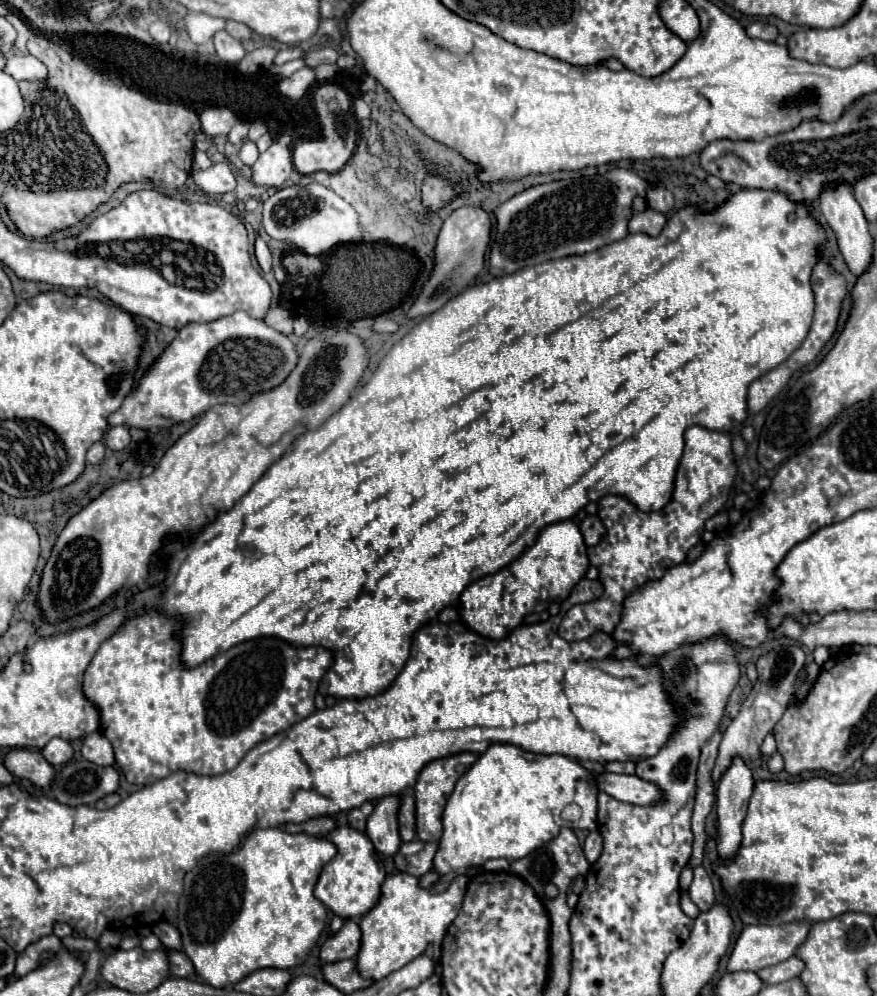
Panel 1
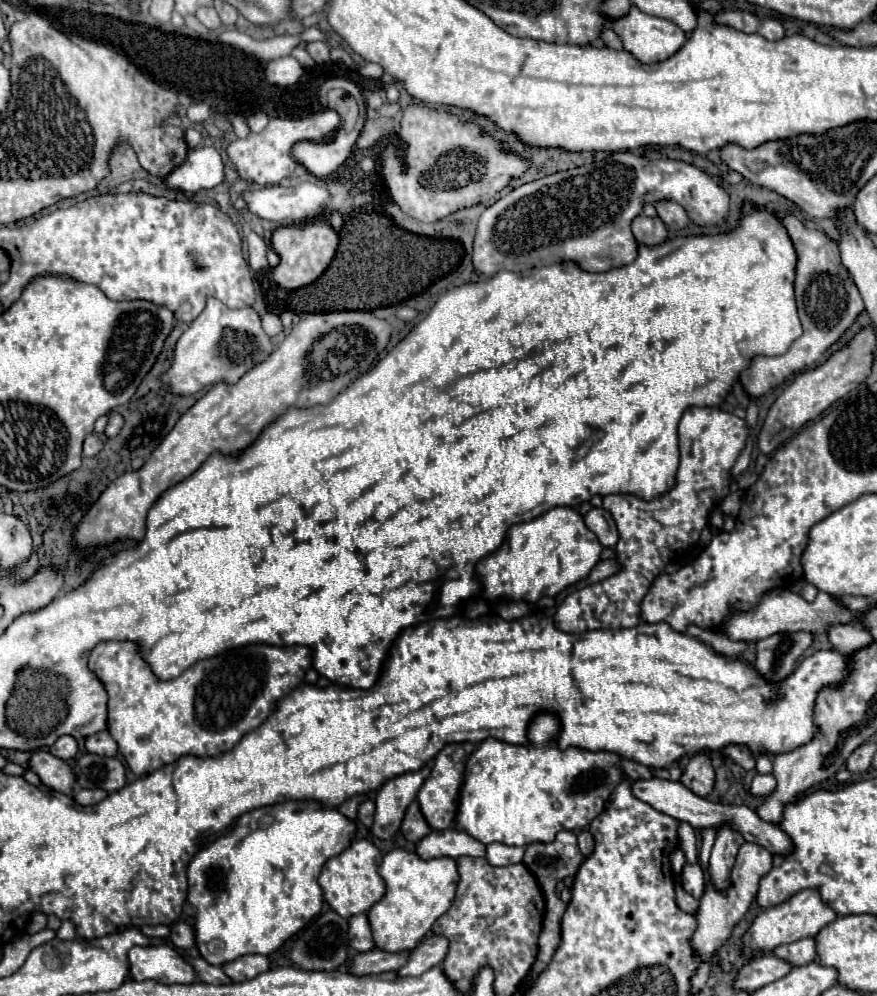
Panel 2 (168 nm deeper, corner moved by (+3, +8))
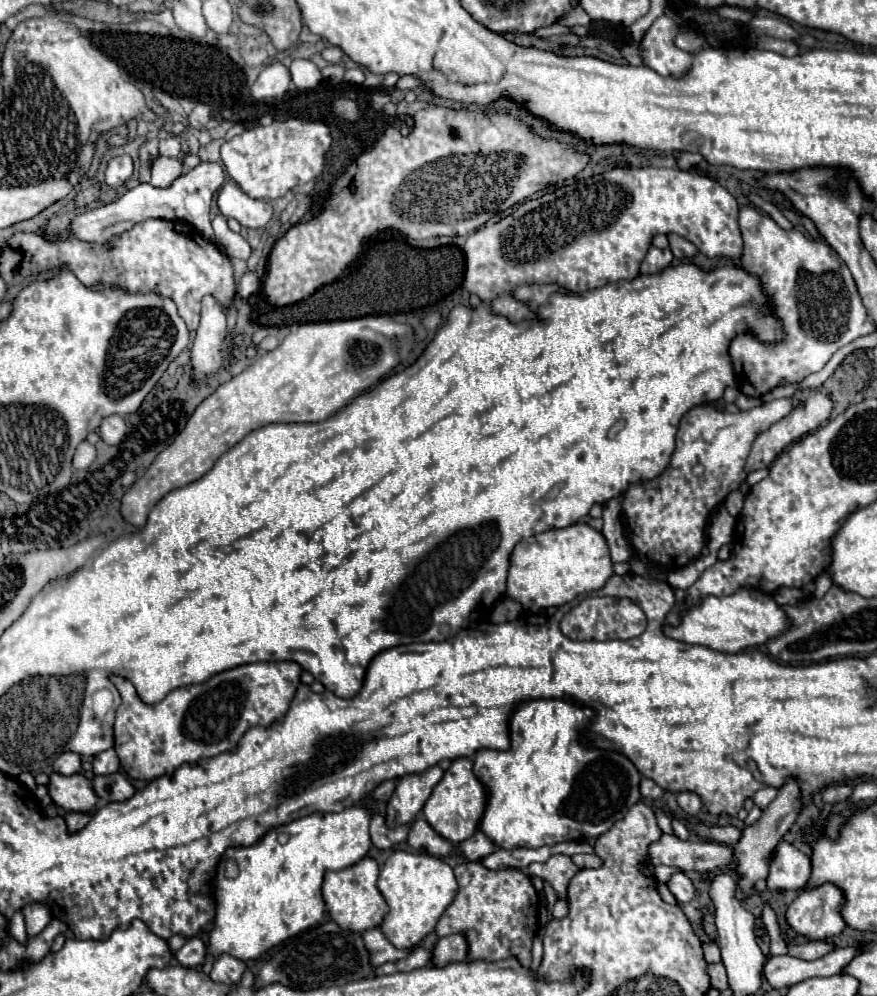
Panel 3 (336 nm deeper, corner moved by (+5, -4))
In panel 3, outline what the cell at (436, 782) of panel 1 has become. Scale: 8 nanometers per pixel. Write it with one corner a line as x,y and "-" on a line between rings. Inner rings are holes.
462,757
462,759
452,761
450,767
444,771
442,781
434,787
430,799
426,801
422,815
430,823
430,827
438,831
438,835
442,835
444,839
452,843
460,843
476,831
484,805
486,805
486,791
472,773
472,759

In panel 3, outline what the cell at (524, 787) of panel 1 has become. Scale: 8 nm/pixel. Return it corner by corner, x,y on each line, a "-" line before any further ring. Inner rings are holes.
536,699
536,701
526,701
522,705
518,705
510,717
510,741
512,741
512,747
508,751
494,751
494,749
480,749
476,753
476,759
474,759
474,775
478,777
478,781
482,779
484,787
486,787
486,807
484,807
484,815
480,819
480,825
478,829
484,833
484,835
490,835
490,839
494,839
494,843
498,843
498,847
504,847
504,849
516,849
516,847
530,847
530,849
538,849
538,847
544,847
544,845
556,845
556,843
562,843
562,841
588,841
588,839
594,839
602,833
606,833
614,821
622,819
630,807
630,779
632,779
632,805
640,799
640,791
638,791
638,783
640,783
640,773
638,769
630,763
630,759
626,759
624,755
620,753
612,753
612,751
602,751
602,749
594,749
594,747
588,747
584,743
580,743
580,731
582,727
586,727
592,719
592,709
588,707
580,707
576,703
570,703
570,701
564,701
564,699

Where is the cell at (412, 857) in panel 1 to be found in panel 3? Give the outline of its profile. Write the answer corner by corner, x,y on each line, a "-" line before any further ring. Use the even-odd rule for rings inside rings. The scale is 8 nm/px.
476,831
470,839
466,839
466,841
458,843
458,845
456,845
456,849
454,849
454,853
456,853
456,855
466,857
468,861
478,861
478,859
482,859
482,857
490,855
494,849
496,849
496,847
492,845
492,841
490,841
484,833

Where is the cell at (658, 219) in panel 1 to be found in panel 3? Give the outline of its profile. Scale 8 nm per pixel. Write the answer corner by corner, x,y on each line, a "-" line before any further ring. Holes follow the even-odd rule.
650,247
644,261
642,261
642,267
640,267
640,273
658,273
662,271
664,267
668,267
672,263
674,255
672,251
666,247
666,249
658,249
658,247

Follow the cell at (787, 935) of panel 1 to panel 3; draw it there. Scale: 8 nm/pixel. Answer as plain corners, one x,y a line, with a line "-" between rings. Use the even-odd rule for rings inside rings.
826,883
812,891
802,891
786,911
786,923
798,935
812,941
830,939
846,927
840,915
842,893
834,885

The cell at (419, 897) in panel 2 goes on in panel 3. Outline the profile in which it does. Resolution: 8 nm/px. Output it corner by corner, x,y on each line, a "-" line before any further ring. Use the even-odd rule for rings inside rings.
394,851
380,871
378,889
390,907
380,925
382,933
386,935
386,939
390,939
394,947
412,949
428,933
434,931
440,915
446,911
446,907
458,893
458,883
448,863
424,853
414,855
408,851

